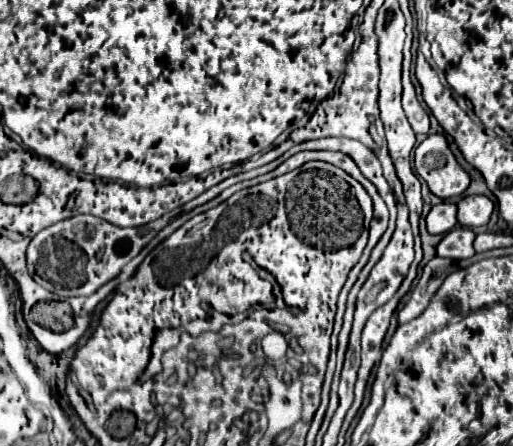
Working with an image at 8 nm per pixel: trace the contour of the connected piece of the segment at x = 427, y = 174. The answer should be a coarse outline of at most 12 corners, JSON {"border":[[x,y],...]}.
{"border":[[443,135],[415,149],[415,171],[441,199],[461,195],[469,175]]}

